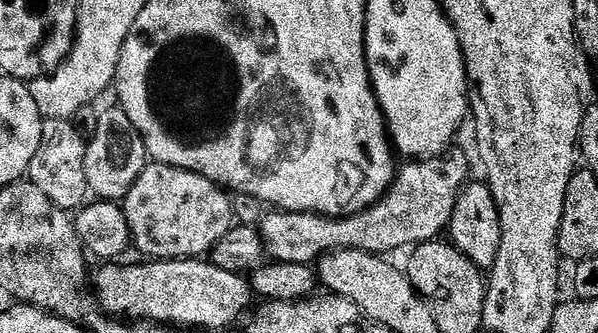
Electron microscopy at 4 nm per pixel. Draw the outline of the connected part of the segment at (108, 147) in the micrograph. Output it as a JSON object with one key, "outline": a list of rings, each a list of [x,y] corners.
{"outline":[[[121,109],[106,111],[94,127],[94,136],[89,136],[86,145],[86,186],[94,191],[99,200],[120,201],[130,191],[131,184],[140,175],[148,162],[146,146],[140,133],[128,121]]]}

